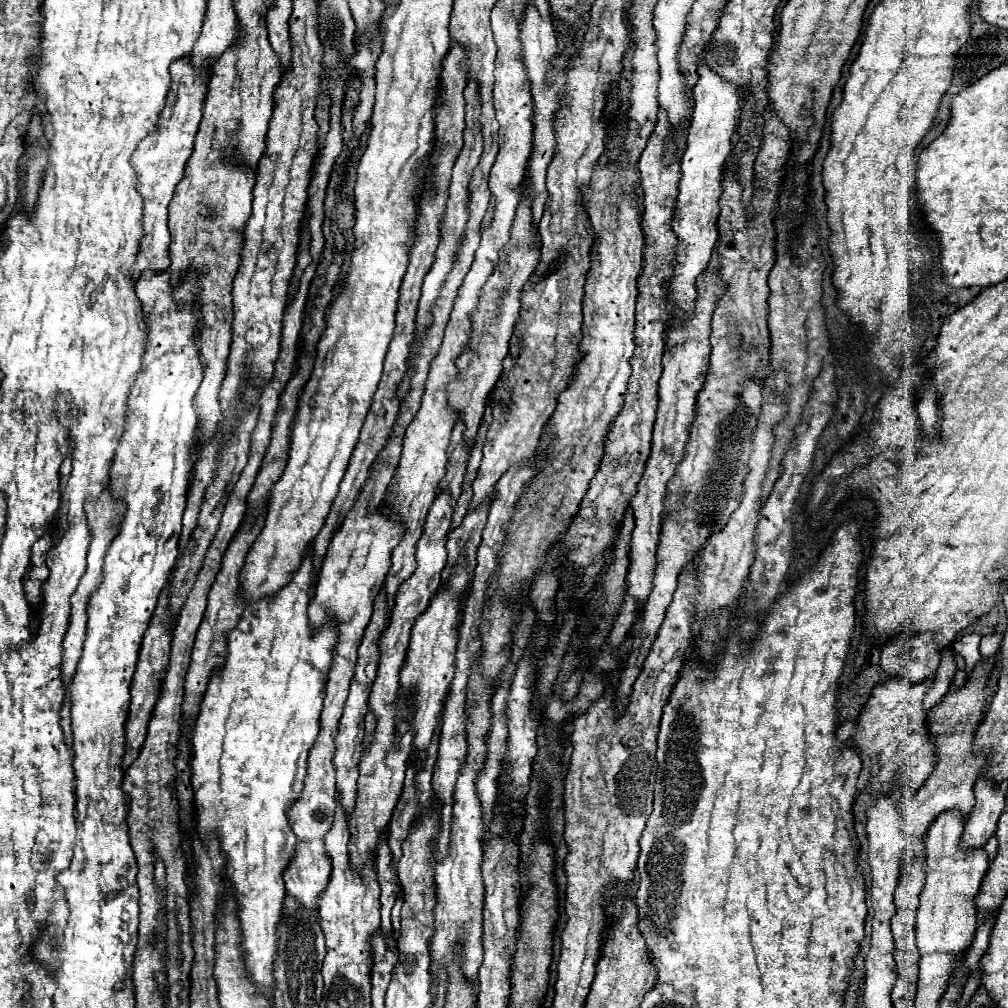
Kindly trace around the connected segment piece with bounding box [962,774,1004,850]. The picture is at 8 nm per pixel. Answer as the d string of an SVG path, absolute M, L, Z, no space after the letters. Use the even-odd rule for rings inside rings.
M984 774L976 780L974 794L976 794L976 804L964 826L964 836L962 836L964 850L982 848L988 842L988 838L994 836L998 818L1004 810L1002 790L994 786L992 780L988 780Z

